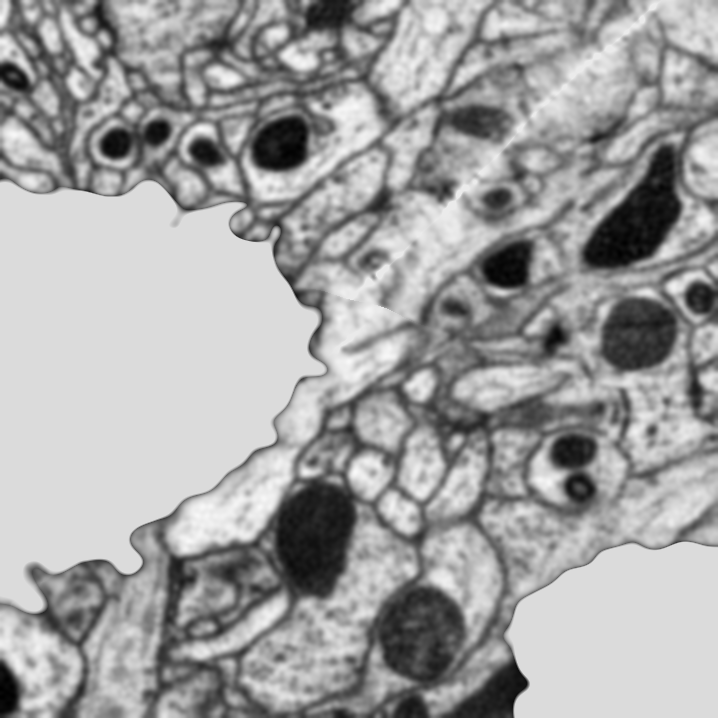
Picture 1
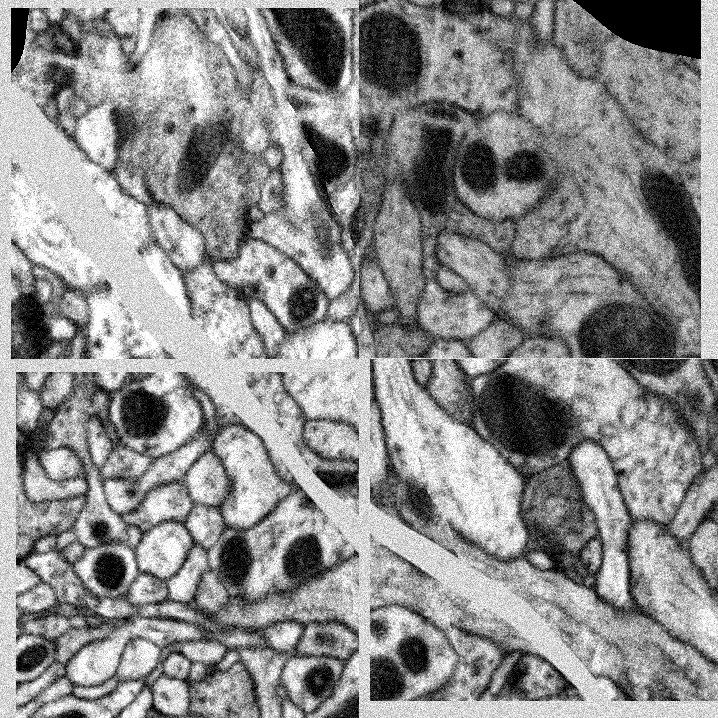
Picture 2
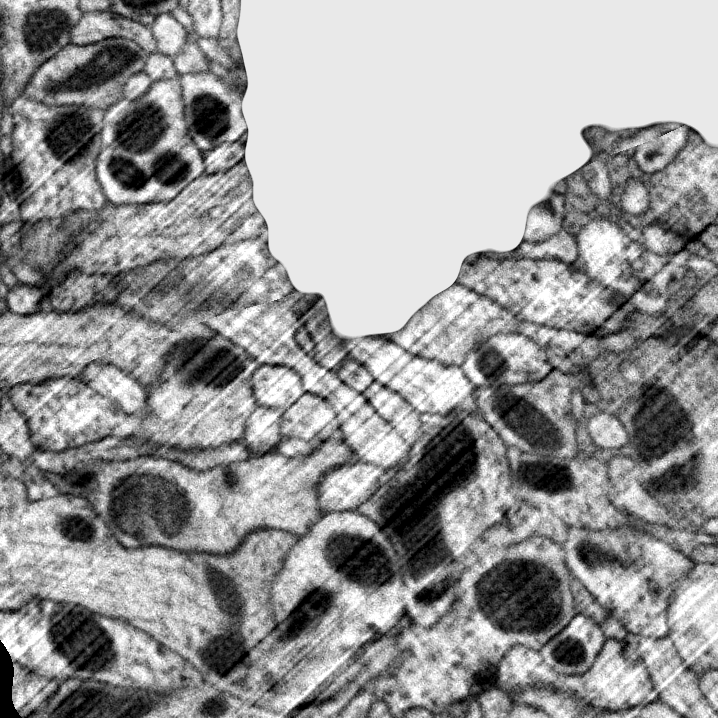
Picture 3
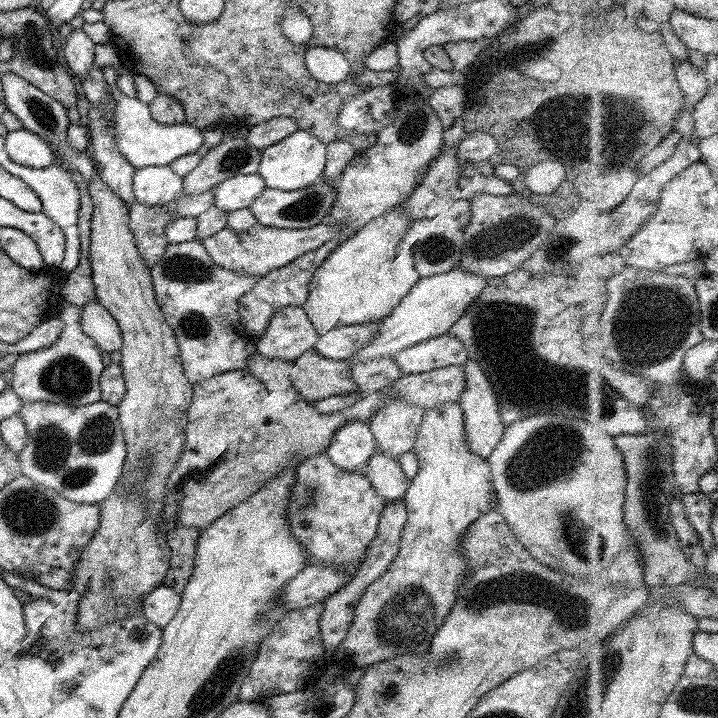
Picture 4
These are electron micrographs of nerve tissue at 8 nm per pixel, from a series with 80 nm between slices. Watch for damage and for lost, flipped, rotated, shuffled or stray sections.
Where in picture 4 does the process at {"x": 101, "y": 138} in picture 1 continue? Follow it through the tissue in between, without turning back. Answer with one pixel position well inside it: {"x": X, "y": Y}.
{"x": 143, "y": 142}

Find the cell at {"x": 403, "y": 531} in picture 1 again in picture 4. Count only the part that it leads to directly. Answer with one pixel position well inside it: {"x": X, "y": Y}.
{"x": 382, "y": 471}

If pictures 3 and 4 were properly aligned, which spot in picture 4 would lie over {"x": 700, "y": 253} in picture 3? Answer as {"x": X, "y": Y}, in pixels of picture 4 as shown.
{"x": 406, "y": 31}

